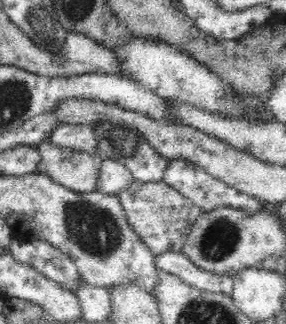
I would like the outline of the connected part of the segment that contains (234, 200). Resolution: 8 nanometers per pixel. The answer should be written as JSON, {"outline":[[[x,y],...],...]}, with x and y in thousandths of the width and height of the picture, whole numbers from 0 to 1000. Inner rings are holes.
{"outline":[[[601,491],[591,497],[591,512],[584,512],[577,537],[570,537],[566,559],[577,568],[591,568],[591,577],[612,583],[612,590],[633,596],[640,608],[668,617],[668,627],[682,639],[696,639],[710,654],[734,654],[769,639],[797,639],[846,645],[892,660],[892,654],[920,648],[930,633],[930,627],[913,627],[892,608],[836,596],[829,580],[808,577],[790,562],[780,562],[780,556],[738,546],[738,537],[710,525],[706,515],[689,515],[643,491]]]}

